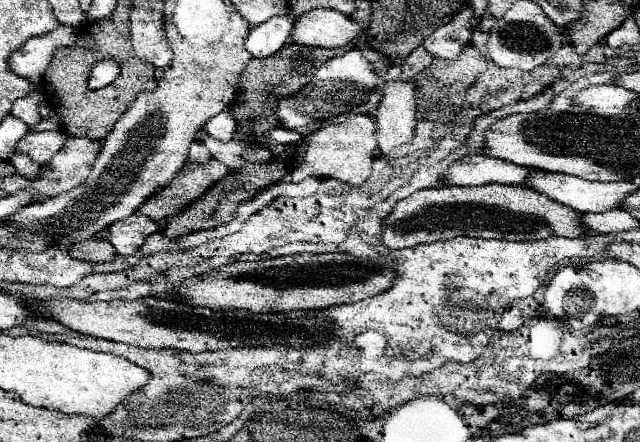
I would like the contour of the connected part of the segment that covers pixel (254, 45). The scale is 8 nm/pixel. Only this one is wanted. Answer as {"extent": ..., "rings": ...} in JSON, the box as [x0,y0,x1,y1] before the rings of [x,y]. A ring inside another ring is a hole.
{"extent":[246,16,292,58],"rings":[[[274,16],[254,28],[250,28],[248,36],[246,36],[246,50],[254,56],[254,58],[268,58],[274,52],[278,52],[284,44],[286,38],[290,36],[292,30],[292,18],[288,16]]]}

